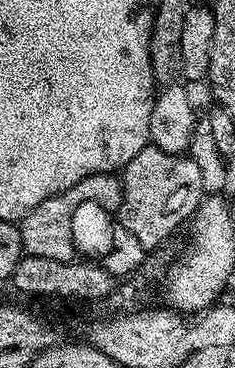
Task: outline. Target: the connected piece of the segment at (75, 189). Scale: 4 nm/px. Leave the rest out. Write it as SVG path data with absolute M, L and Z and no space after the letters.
M117 174L93 175L84 177L72 185L72 189L64 189L36 205L20 221L22 232L22 250L27 255L49 257L51 261L75 261L76 252L72 241L72 213L76 213L76 205L84 205L84 201L92 201L92 205L100 205L100 209L111 213L117 212L122 200L122 180Z

